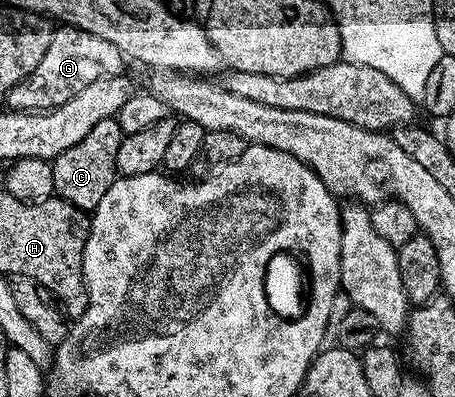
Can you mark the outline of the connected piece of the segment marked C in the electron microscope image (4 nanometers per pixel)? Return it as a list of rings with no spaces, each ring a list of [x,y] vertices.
[[[116,118],[99,120],[79,144],[67,148],[53,163],[53,192],[56,197],[69,202],[77,210],[91,212],[103,200],[107,188],[119,177],[117,172],[117,153],[123,135]]]

